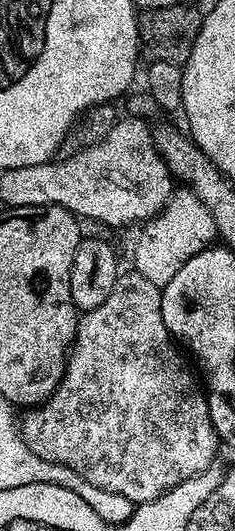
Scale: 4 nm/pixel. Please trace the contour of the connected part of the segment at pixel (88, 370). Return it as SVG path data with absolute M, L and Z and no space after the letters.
M135 273L121 274L116 280L114 289L110 289L110 297L106 297L106 301L102 301L102 305L98 305L98 309L83 312L79 316L76 324L76 339L69 350L64 365L64 376L60 378L56 392L40 406L25 410L23 412L24 424L21 422L18 427L20 435L23 436L24 444L35 455L51 463L64 465L66 469L74 469L74 473L78 473L78 477L90 481L90 485L94 485L98 489L108 489L110 493L122 493L122 497L126 497L133 505L149 503L150 500L174 489L174 485L209 470L213 466L212 458L216 455L216 447L218 448L216 430L210 421L210 413L208 412L207 394L202 390L193 368L191 366L188 368L184 364L185 356L182 354L181 348L174 342L172 334L169 333L162 321L160 293L161 288L146 281L146 277Z

